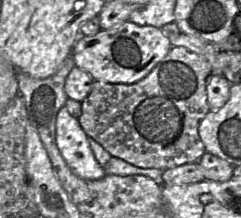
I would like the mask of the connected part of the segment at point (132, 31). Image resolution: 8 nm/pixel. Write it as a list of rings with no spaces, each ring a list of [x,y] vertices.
[[[126,21],[95,35],[82,35],[73,46],[72,56],[76,67],[88,72],[95,80],[132,84],[146,77],[172,47],[161,28]]]

